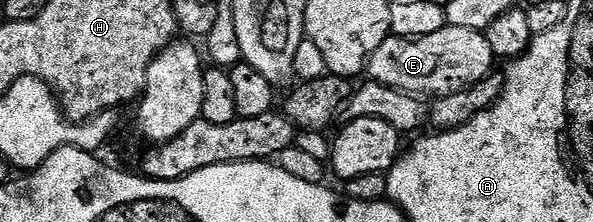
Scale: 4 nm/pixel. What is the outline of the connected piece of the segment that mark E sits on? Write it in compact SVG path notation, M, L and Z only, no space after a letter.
M447 25L441 28L441 32L433 32L430 36L387 37L381 48L377 48L377 52L373 52L367 61L365 74L377 84L434 100L475 86L477 80L485 80L485 76L493 73L496 66L493 48L489 48L489 40L484 31Z

